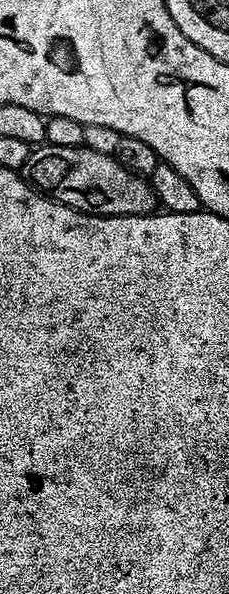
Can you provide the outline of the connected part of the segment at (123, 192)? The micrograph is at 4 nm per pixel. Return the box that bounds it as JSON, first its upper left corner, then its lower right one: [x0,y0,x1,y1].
[21,144,159,214]

